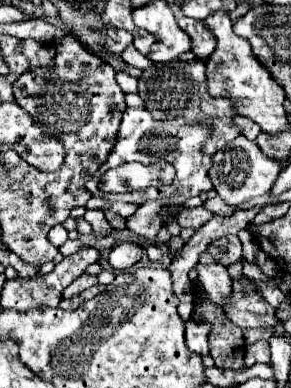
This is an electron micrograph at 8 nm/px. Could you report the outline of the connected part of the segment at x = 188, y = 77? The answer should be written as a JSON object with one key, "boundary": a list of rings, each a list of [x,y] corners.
{"boundary":[[[199,60],[193,62],[167,62],[167,64],[153,64],[151,68],[143,70],[139,78],[139,96],[145,100],[145,108],[157,118],[157,120],[169,120],[173,124],[185,124],[195,120],[211,120],[213,126],[213,138],[209,138],[203,144],[205,154],[215,154],[227,142],[239,136],[239,128],[233,122],[235,112],[235,100],[233,98],[215,98],[207,90],[207,78],[205,78],[205,64]]]}

